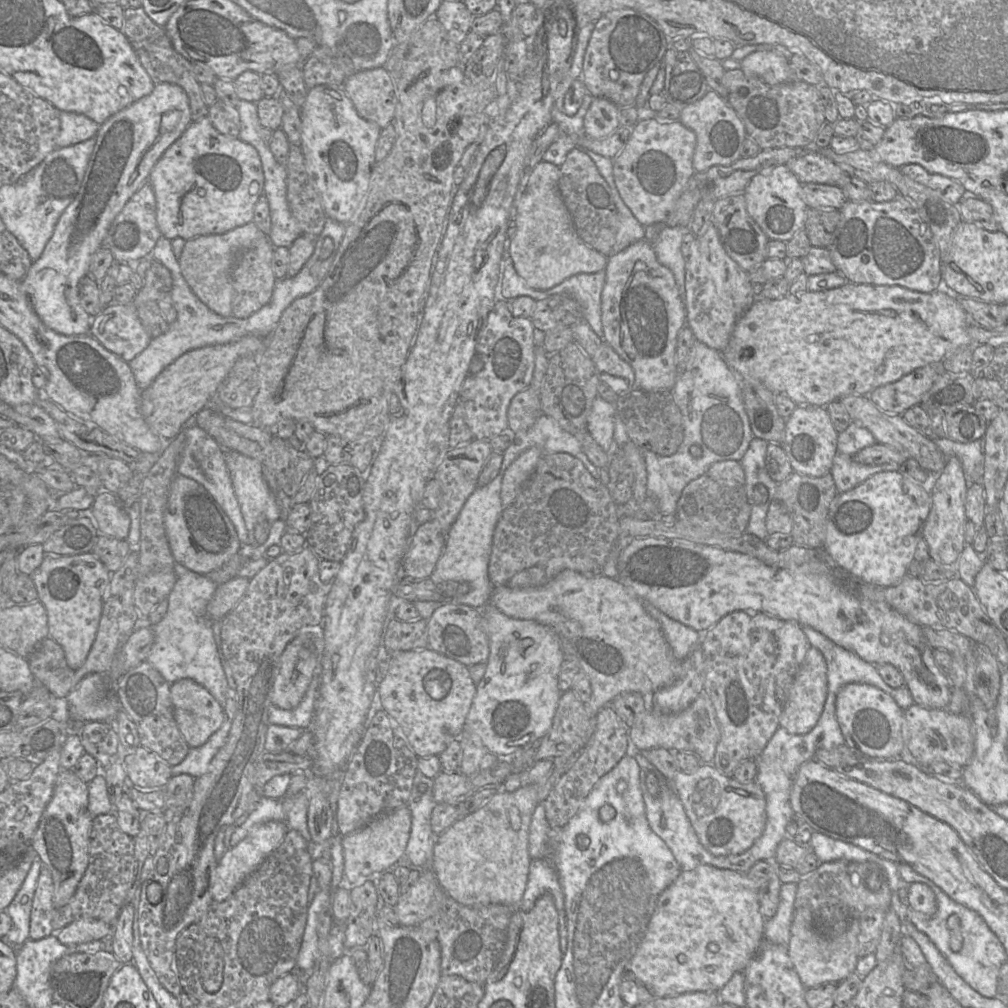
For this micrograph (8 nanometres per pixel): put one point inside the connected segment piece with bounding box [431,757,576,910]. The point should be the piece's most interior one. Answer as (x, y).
(483, 858)

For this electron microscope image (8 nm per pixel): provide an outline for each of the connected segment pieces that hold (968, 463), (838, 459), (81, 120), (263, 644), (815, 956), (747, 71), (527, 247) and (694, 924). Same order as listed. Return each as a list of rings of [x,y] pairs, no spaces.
[[[948,437],[935,438],[934,443],[946,458],[957,457],[965,474],[967,488],[973,483],[981,483],[984,474],[984,440],[983,437],[973,442],[956,442]]]
[[[836,453],[829,474],[834,479],[838,494],[852,490],[878,472],[899,471],[896,463],[864,465],[853,460],[852,456]]]
[[[60,112],[60,131],[56,147],[63,148],[94,138],[100,125],[83,114]]]
[[[309,546],[294,553],[282,552],[270,559],[252,579],[243,597],[222,619],[222,650],[236,682],[238,708],[232,727],[223,747],[210,762],[207,771],[195,778],[193,796],[186,808],[165,809],[165,839],[153,858],[153,869],[142,888],[139,904],[139,930],[142,948],[160,983],[174,996],[184,992],[176,972],[176,939],[190,925],[197,923],[213,902],[210,893],[210,876],[218,861],[214,844],[221,828],[232,824],[262,796],[252,784],[253,770],[264,753],[269,708],[275,678],[279,672],[280,657],[288,643],[309,626],[323,624],[326,588],[320,580],[319,558]]]
[[[794,908],[788,954],[806,989],[826,983],[839,983],[855,972],[859,960],[859,931],[859,920],[852,919],[842,933],[825,936],[815,928],[812,913],[808,908]]]
[[[760,50],[749,54],[740,61],[740,69],[746,76],[757,77],[770,85],[777,85],[791,81],[801,81],[794,79],[791,68],[785,58],[771,50]]]
[[[542,160],[527,172],[513,201],[516,231],[509,241],[509,255],[518,275],[537,290],[552,288],[577,273],[604,270],[608,259],[578,236],[559,192],[558,180],[559,167]]]
[[[700,865],[681,871],[661,894],[645,935],[627,964],[620,983],[623,1002],[641,1007],[652,1000],[690,992],[718,992],[736,972],[743,972],[761,948],[766,919],[760,912],[758,893],[746,873]]]

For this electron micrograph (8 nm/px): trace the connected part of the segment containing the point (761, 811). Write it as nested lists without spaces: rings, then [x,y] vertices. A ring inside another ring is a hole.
[[[702,763],[691,773],[679,771],[671,781],[686,815],[702,846],[716,856],[737,855],[749,849],[761,836],[766,825],[766,798],[760,785],[754,780],[740,783],[722,774],[712,763]]]

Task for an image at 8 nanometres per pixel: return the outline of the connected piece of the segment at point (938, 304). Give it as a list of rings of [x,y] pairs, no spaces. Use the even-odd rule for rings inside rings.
[[[846,284],[826,291],[805,291],[796,295],[785,295],[777,300],[760,299],[742,315],[735,325],[727,347],[721,352],[729,367],[743,378],[758,379],[776,394],[785,394],[796,405],[825,407],[828,403],[849,395],[868,396],[874,389],[893,383],[910,372],[929,364],[939,364],[945,355],[961,346],[974,345],[967,328],[970,318],[956,298],[945,291],[920,293],[900,286]]]

